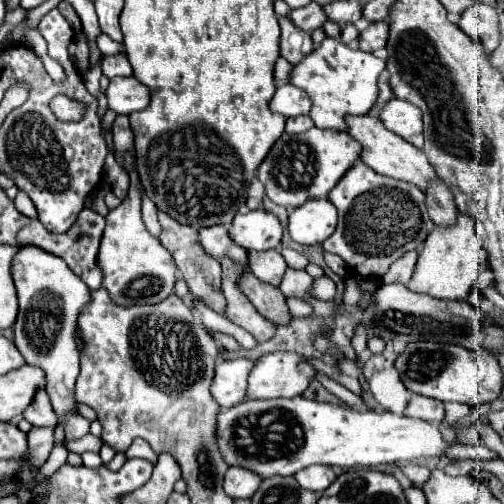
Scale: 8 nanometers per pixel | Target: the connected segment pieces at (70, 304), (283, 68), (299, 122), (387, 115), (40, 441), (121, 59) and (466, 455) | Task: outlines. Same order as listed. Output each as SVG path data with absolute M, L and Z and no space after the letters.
M21 246L17 256L13 258L13 266L11 266L11 274L15 280L15 288L17 288L17 296L19 296L19 314L17 320L13 324L15 330L15 346L21 352L21 356L25 358L27 364L39 366L45 372L45 390L51 398L51 404L55 408L55 412L59 414L59 418L65 418L65 438L67 440L77 440L83 438L85 434L90 432L90 421L81 416L71 416L69 410L75 406L75 398L73 398L73 386L75 386L75 378L79 376L79 350L77 350L77 318L81 308L87 308L91 304L91 290L89 286L71 272L71 268L59 260L57 256L37 250L35 246Z
M280 56L275 64L274 77L276 78L276 80L288 84L291 68L292 65L282 56Z
M295 116L295 118L287 118L287 126L285 126L285 132L289 134L301 134L301 132L307 132L309 128L313 128L313 120L309 116Z
M399 98L389 100L389 104L381 112L381 122L413 146L423 146L423 118L421 110L409 102Z
M31 428L29 430L29 452L31 452L31 462L37 464L45 464L49 458L49 452L55 446L55 436L53 436L53 428Z
M119 52L113 56L103 56L103 74L113 78L113 76L131 76L133 68L127 60L127 54Z
M449 444L443 450L443 456L451 458L451 460L478 459L476 449L473 446L463 444Z

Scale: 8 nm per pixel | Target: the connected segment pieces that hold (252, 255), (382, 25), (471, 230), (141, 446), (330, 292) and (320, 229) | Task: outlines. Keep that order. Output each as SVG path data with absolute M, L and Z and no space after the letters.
M279 250L249 252L249 268L259 280L279 286L283 280L283 274L287 270L287 262Z
M371 22L359 36L359 48L365 52L375 52L383 48L389 40L389 24L387 22Z
M465 212L457 214L457 222L451 226L435 226L425 240L425 246L419 254L415 274L407 284L413 292L425 292L441 300L461 300L471 288L480 292L485 290L476 284L480 274L487 270L487 250L481 246L479 236L475 234L475 220Z
M135 438L135 442L131 444L131 448L125 450L125 454L127 454L127 458L145 458L153 464L157 460L157 454L151 450L151 446L143 438Z
M321 276L313 284L313 294L321 300L333 300L335 294L337 294L337 286L329 276Z
M311 200L293 208L289 214L289 234L299 244L317 244L327 240L337 226L337 210L327 200Z

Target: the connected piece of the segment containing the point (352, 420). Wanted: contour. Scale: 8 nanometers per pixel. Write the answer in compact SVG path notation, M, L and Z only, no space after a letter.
M303 396L275 400L243 400L217 414L217 446L229 466L247 468L261 478L275 474L293 476L313 466L379 466L397 460L417 460L421 456L439 456L449 444L441 438L437 426L393 412L353 410L349 406L325 404Z

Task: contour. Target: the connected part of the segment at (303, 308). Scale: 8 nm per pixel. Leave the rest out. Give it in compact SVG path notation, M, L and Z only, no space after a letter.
M291 298L291 300L287 300L287 306L289 306L291 318L305 318L305 316L309 316L309 304L303 302L303 300Z

